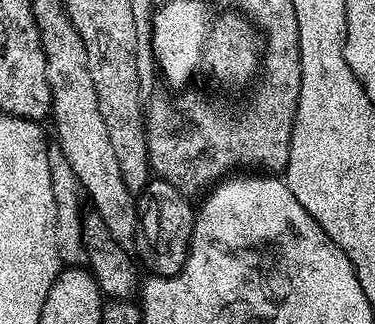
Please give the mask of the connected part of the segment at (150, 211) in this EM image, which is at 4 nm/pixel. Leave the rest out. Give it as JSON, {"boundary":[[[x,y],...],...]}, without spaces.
{"boundary":[[[151,177],[140,192],[136,205],[138,208],[138,225],[136,238],[138,246],[137,257],[142,257],[141,265],[147,266],[151,275],[172,276],[179,274],[186,263],[190,252],[190,237],[194,227],[195,207],[190,207],[191,199],[182,191],[168,184],[162,178]]]}

